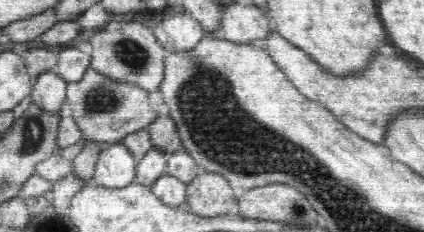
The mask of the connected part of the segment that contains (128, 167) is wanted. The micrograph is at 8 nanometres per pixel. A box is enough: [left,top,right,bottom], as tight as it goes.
[94,144,137,189]

